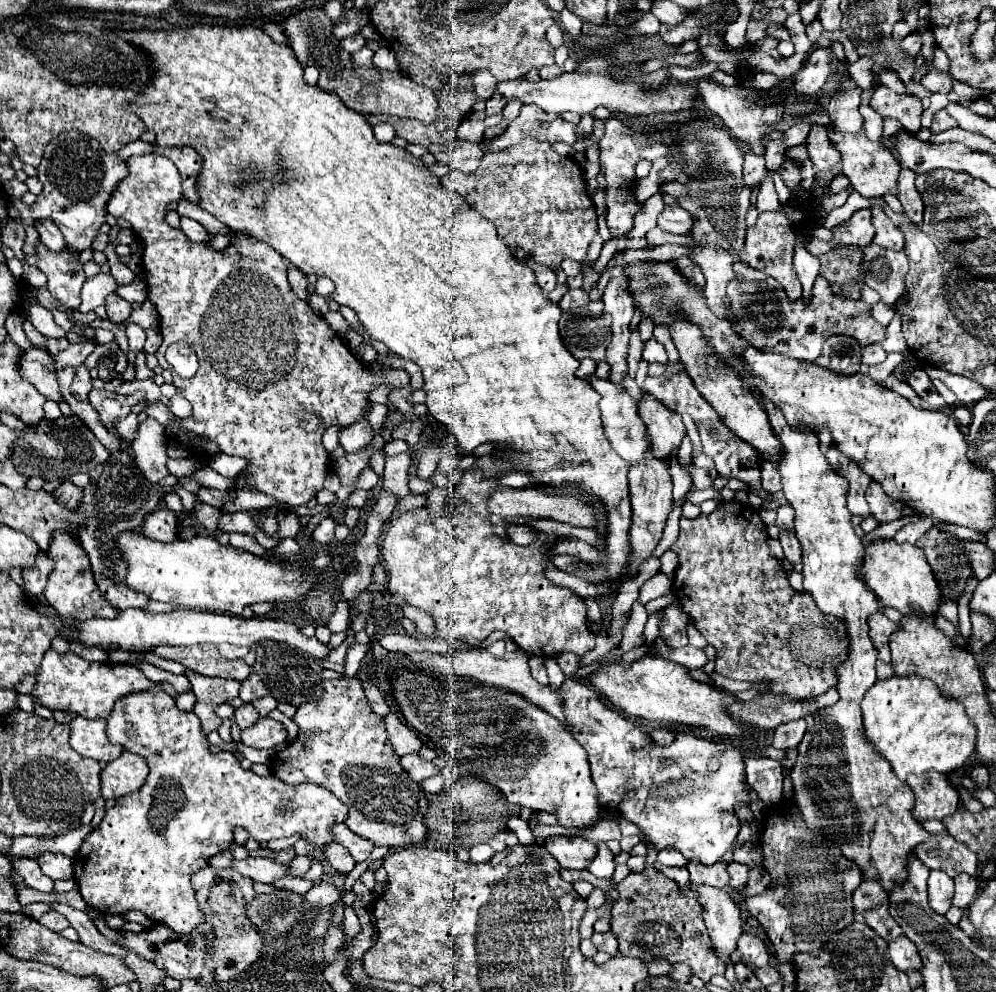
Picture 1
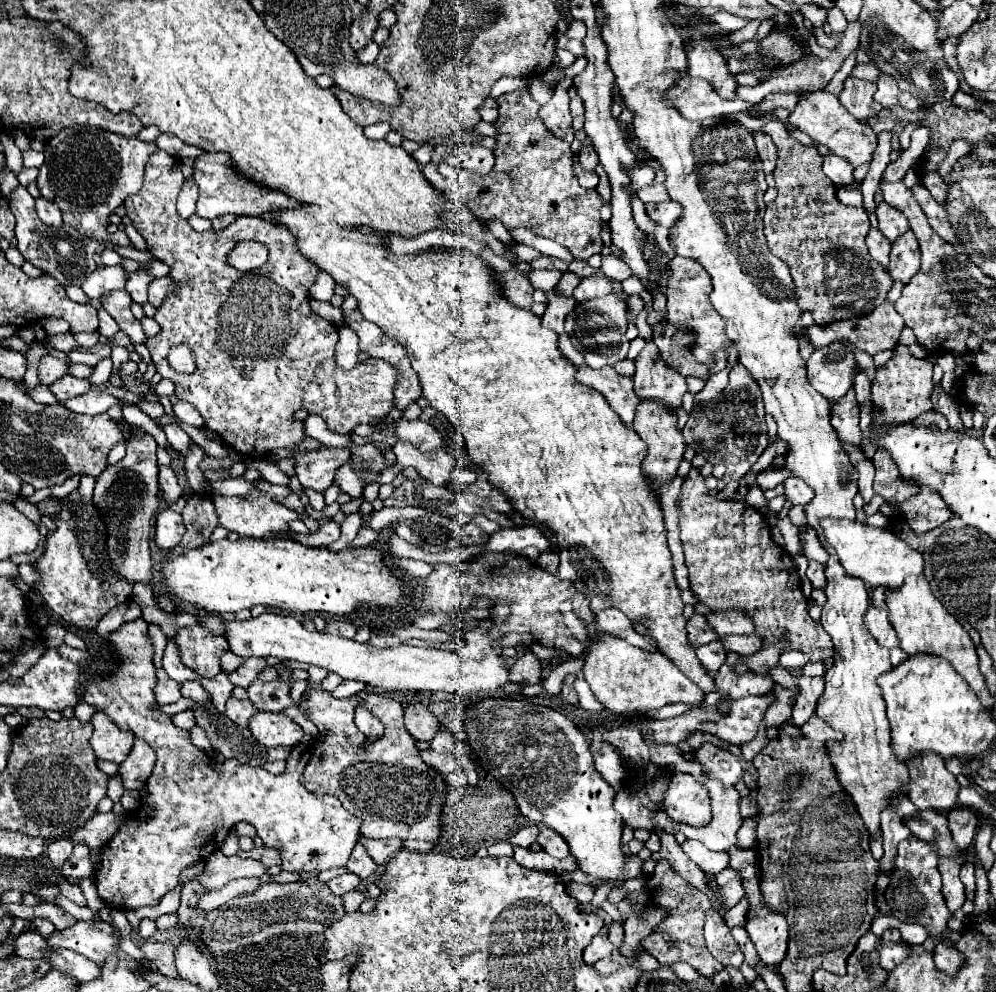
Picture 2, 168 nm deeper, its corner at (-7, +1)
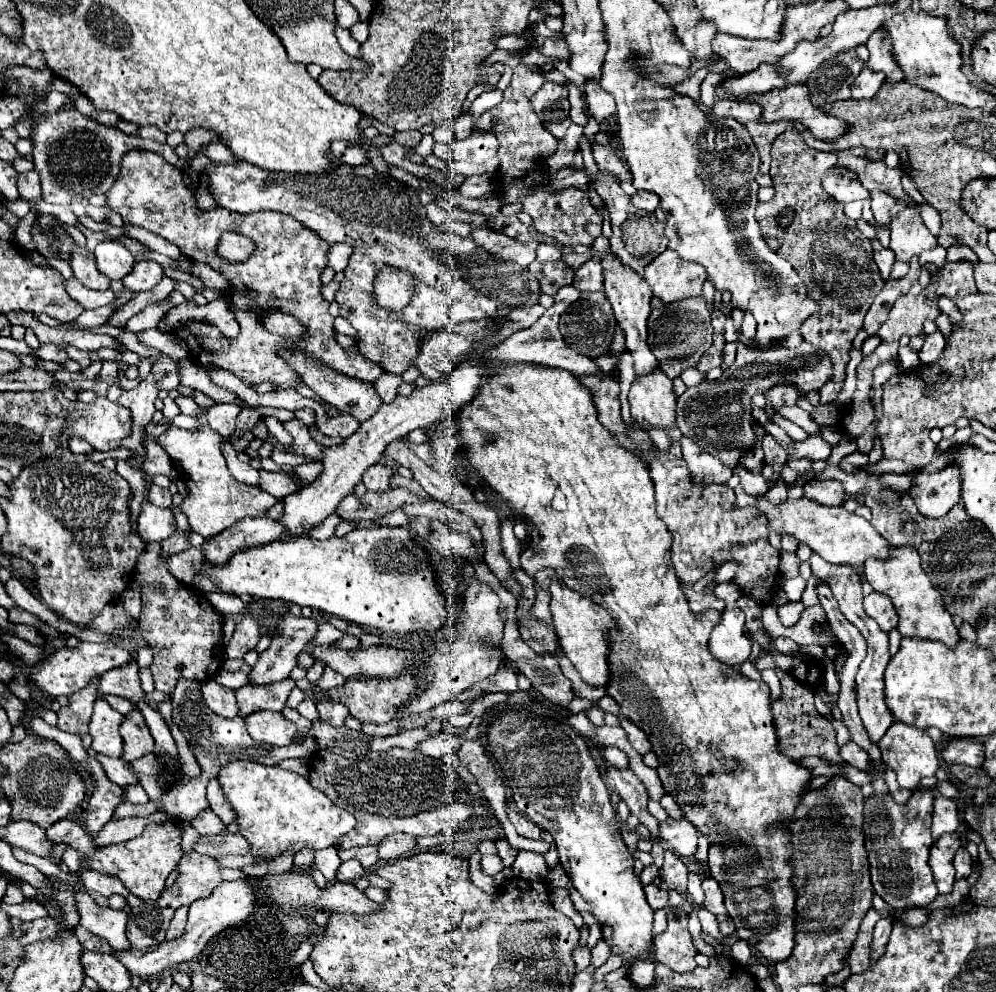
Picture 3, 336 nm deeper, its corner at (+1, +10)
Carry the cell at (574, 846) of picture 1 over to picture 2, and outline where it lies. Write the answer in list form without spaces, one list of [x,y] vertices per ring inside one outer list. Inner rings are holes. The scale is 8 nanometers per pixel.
[[[548,826],[540,828],[540,834],[538,834],[536,842],[542,846],[544,852],[548,852],[554,858],[566,858],[566,856],[570,856],[568,842],[556,830],[552,830]]]

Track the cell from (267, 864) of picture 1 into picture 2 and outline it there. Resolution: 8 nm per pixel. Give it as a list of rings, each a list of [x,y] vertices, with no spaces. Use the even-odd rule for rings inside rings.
[[[220,850],[206,860],[206,868],[208,872],[202,874],[200,878],[208,890],[218,890],[236,878],[250,878],[250,876],[260,878],[266,872],[266,866],[258,860],[246,860],[240,856],[224,856]]]

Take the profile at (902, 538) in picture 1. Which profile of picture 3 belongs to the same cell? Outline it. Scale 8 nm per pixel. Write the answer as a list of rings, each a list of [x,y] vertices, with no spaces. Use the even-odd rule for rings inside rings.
[[[956,465],[934,475],[920,473],[914,477],[914,481],[916,485],[908,493],[914,497],[914,503],[920,513],[926,517],[944,517],[952,507],[962,501],[962,479]]]

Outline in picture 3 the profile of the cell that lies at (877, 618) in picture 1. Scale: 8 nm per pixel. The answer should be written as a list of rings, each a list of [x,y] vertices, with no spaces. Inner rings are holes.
[[[872,591],[870,595],[864,597],[864,609],[886,633],[898,625],[898,615],[896,615],[896,609],[888,595]]]

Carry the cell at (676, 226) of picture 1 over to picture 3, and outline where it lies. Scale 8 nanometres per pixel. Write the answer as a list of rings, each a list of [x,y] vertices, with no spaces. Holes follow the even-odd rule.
[[[636,191],[632,195],[632,205],[652,213],[656,209],[656,205],[658,205],[658,197],[654,197],[654,193],[648,193],[648,191]]]

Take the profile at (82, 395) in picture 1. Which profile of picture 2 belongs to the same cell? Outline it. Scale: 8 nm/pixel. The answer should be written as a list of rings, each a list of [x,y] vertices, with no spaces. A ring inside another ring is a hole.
[[[66,376],[62,378],[62,382],[54,382],[54,386],[50,386],[50,390],[56,394],[56,398],[60,402],[64,402],[66,398],[74,398],[74,396],[82,396],[86,392],[90,392],[90,382],[88,380],[80,380],[76,376]]]

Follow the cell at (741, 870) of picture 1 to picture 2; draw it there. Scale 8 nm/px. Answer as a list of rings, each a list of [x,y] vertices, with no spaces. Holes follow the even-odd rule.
[[[734,868],[722,870],[722,874],[716,876],[716,884],[718,884],[718,890],[724,896],[724,908],[736,906],[740,902],[740,898],[744,896],[744,886],[742,886],[740,872],[734,870]]]

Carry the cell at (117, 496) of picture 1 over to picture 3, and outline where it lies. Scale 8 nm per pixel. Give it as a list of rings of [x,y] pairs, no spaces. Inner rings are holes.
[[[150,373],[146,379],[140,381],[138,387],[130,389],[130,391],[124,391],[122,397],[118,399],[120,405],[124,405],[126,409],[130,409],[132,417],[134,417],[134,433],[130,435],[130,439],[122,441],[122,447],[128,447],[132,449],[138,459],[132,459],[128,461],[130,465],[142,469],[142,461],[146,459],[146,449],[142,445],[142,437],[144,437],[144,425],[152,419],[154,415],[154,401],[160,393],[160,389],[156,387],[156,383],[162,379],[162,375],[154,375]]]

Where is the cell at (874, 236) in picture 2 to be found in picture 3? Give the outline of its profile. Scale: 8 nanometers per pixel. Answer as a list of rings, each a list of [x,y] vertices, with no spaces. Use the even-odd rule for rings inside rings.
[[[872,241],[872,247],[874,247],[874,261],[876,261],[876,265],[878,265],[878,269],[880,269],[880,275],[882,275],[882,279],[884,281],[888,281],[888,275],[890,275],[890,269],[892,269],[892,265],[894,265],[894,253],[890,251],[890,249],[884,249],[882,245],[880,245],[880,241]]]

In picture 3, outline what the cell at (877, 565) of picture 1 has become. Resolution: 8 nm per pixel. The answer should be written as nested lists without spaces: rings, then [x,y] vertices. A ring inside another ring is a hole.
[[[764,495],[756,497],[758,515],[766,517],[768,527],[776,531],[778,535],[792,535],[800,543],[806,543],[812,547],[814,553],[818,553],[822,559],[834,563],[834,565],[850,565],[854,569],[862,569],[864,561],[872,555],[878,559],[886,559],[890,545],[884,537],[880,537],[872,525],[858,517],[856,513],[848,513],[844,507],[826,507],[812,499],[786,499],[784,503],[770,503]]]

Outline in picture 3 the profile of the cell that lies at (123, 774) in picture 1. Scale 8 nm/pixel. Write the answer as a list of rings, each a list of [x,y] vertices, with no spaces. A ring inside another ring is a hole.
[[[132,709],[124,717],[120,725],[120,735],[124,739],[124,755],[122,755],[124,761],[134,761],[154,749],[154,739],[140,709]]]

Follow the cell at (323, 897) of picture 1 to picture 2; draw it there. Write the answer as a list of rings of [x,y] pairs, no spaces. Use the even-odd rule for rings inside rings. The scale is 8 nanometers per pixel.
[[[348,872],[348,874],[342,874],[342,876],[332,878],[332,880],[328,882],[328,886],[330,886],[330,890],[332,890],[334,894],[344,896],[346,892],[352,892],[352,890],[360,888],[360,878],[358,878],[356,874]]]

